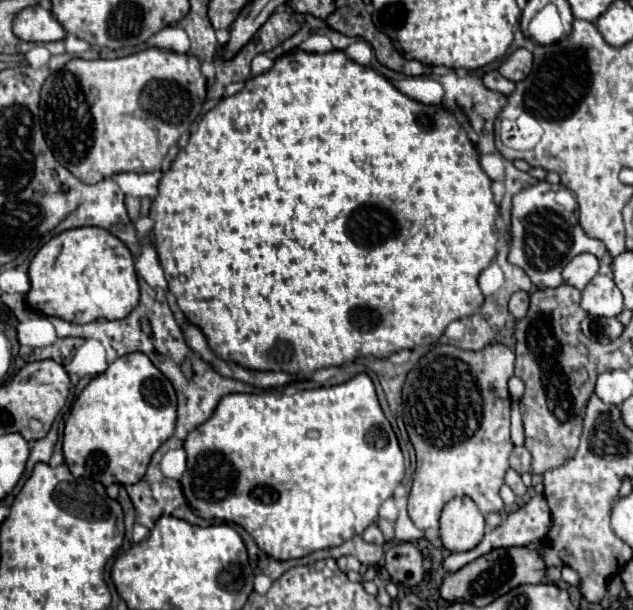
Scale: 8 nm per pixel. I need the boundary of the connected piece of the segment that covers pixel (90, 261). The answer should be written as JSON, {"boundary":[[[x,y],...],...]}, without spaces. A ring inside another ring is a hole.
{"boundary":[[[98,226],[72,228],[54,236],[32,258],[28,276],[30,276],[30,292],[26,294],[26,302],[30,304],[30,308],[38,314],[56,316],[72,324],[88,324],[100,318],[104,320],[126,318],[138,306],[140,300],[138,276],[134,270],[134,258],[130,250],[120,238]]]}

